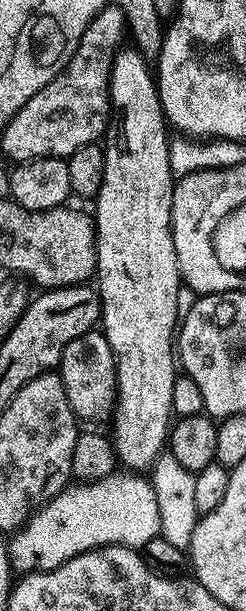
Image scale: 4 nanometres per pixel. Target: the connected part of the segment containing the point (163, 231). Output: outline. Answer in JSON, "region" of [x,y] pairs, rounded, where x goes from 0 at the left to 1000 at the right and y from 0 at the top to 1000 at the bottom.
{"region":[[[504,77],[472,88],[455,100],[455,121],[439,131],[439,162],[447,167],[451,198],[447,209],[415,231],[423,247],[423,285],[415,286],[415,306],[390,314],[382,334],[382,367],[390,372],[390,444],[386,458],[407,458],[398,478],[407,481],[407,525],[415,543],[447,561],[455,579],[472,589],[472,666],[463,687],[451,691],[455,704],[447,714],[472,730],[472,746],[484,759],[520,771],[585,771],[614,763],[618,756],[671,740],[675,723],[691,707],[691,697],[707,689],[699,673],[699,655],[691,645],[707,642],[707,620],[724,615],[724,584],[707,576],[707,553],[724,545],[724,527],[740,519],[740,499],[732,506],[732,439],[724,437],[724,417],[715,416],[715,393],[699,383],[699,313],[707,308],[707,285],[691,273],[691,247],[683,232],[691,229],[691,205],[671,193],[667,177],[650,167],[650,149],[638,128],[610,115],[606,101],[589,100],[549,79]]]}

